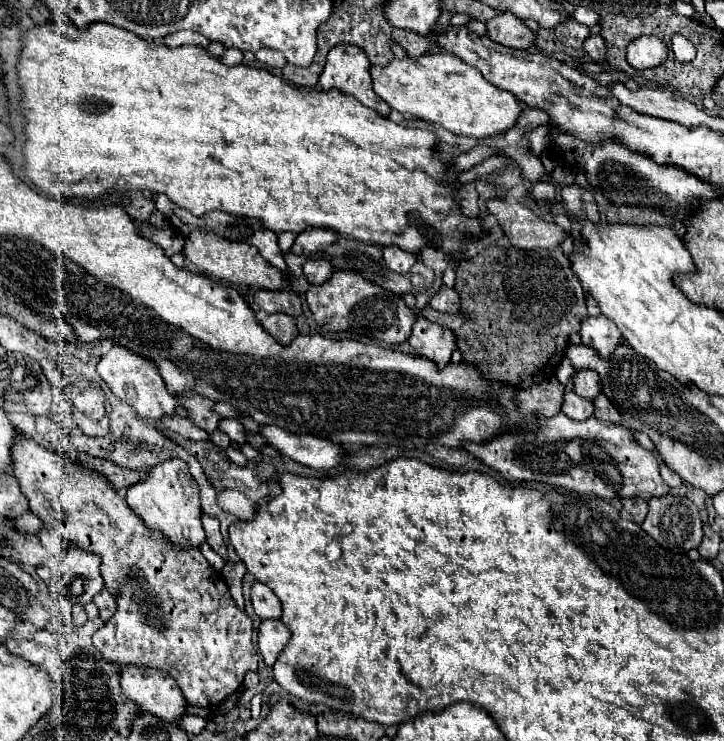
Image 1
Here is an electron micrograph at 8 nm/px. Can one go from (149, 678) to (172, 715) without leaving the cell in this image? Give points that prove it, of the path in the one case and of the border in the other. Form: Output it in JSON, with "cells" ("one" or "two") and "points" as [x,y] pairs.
{"cells":"one","points":[[149,691],[149,702]]}

